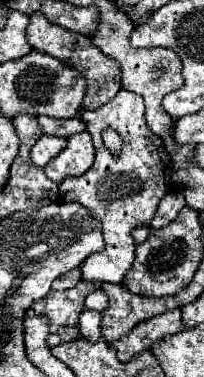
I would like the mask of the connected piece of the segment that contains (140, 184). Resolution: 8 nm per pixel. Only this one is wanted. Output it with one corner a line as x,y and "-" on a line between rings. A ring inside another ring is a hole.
124,88
112,98
112,102
106,102
104,106
98,106
96,110
80,110
80,120
86,124
86,130
92,134
96,158
88,172
76,178
64,178
64,182
58,184
58,196
66,202
80,202
90,216
94,216
102,226
104,236
104,250
90,254
82,264
82,280
86,282
114,282
120,284
124,280
124,274
130,270
134,262
134,240
130,232
140,224
150,224
154,218
154,212
158,208
158,202
164,194
172,188
172,162
168,156
168,150
164,150
164,142
148,130
148,124
144,120
144,102
138,94
126,92
-
104,128
116,128
120,136
124,138
124,150
118,158
114,158
104,146
102,146
102,130

